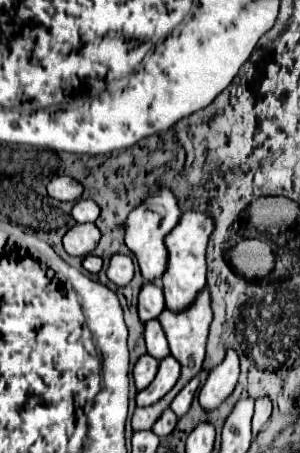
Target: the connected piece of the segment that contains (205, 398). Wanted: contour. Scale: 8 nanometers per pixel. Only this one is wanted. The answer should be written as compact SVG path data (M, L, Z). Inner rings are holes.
M228 349L224 359L216 367L210 369L208 379L202 385L200 397L198 397L200 405L206 411L220 407L220 403L232 393L232 389L236 387L236 381L238 381L238 373L240 373L238 365L240 365L238 353L234 349Z

